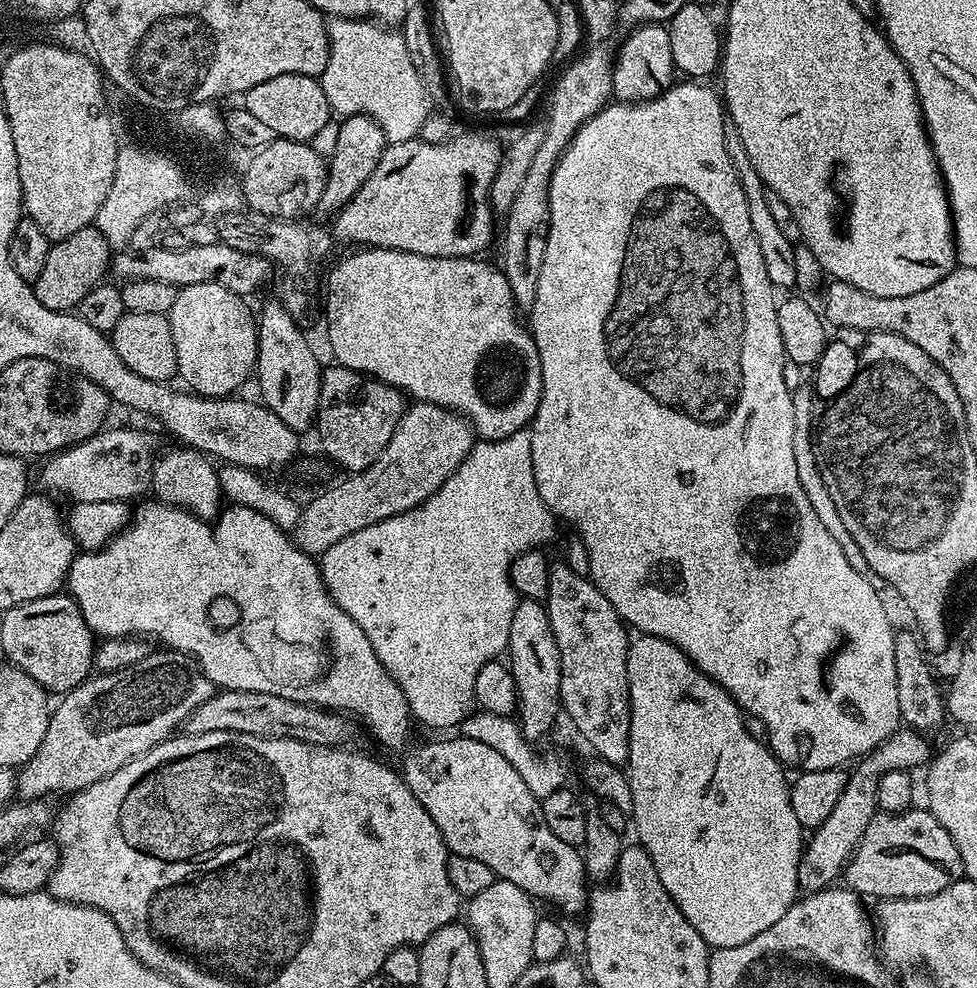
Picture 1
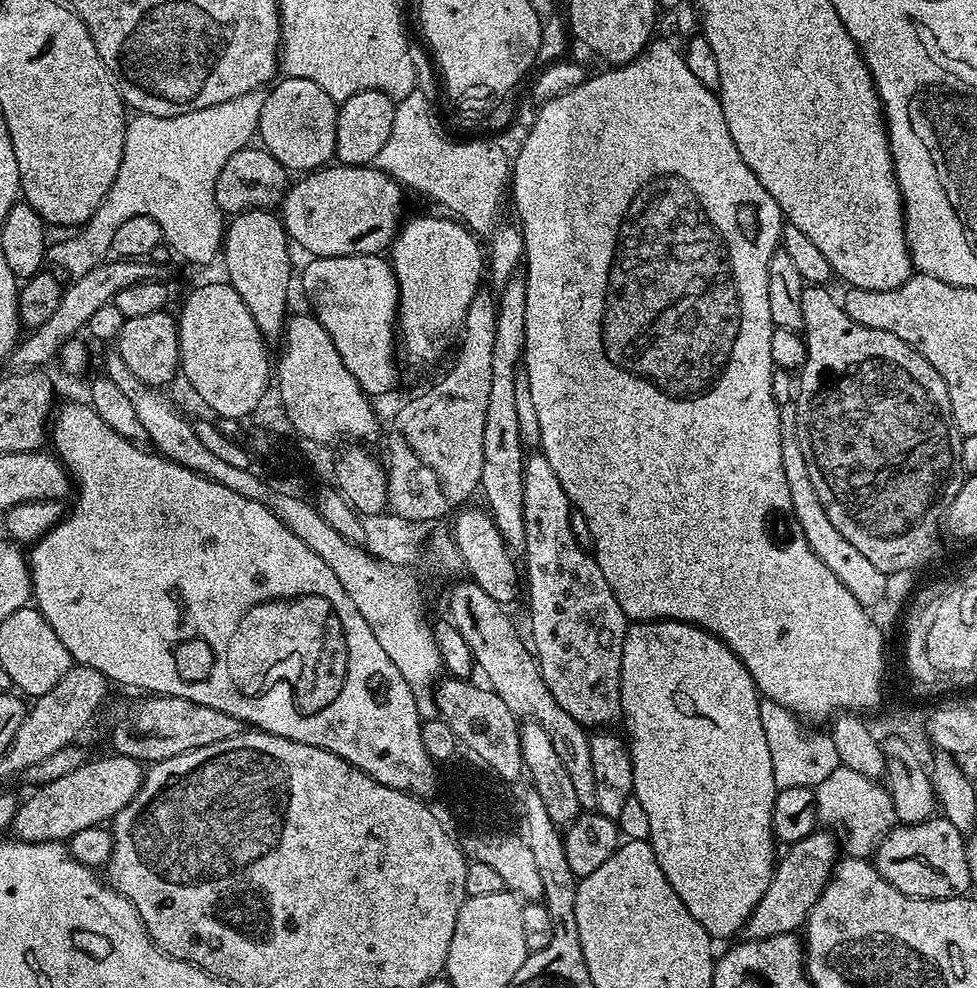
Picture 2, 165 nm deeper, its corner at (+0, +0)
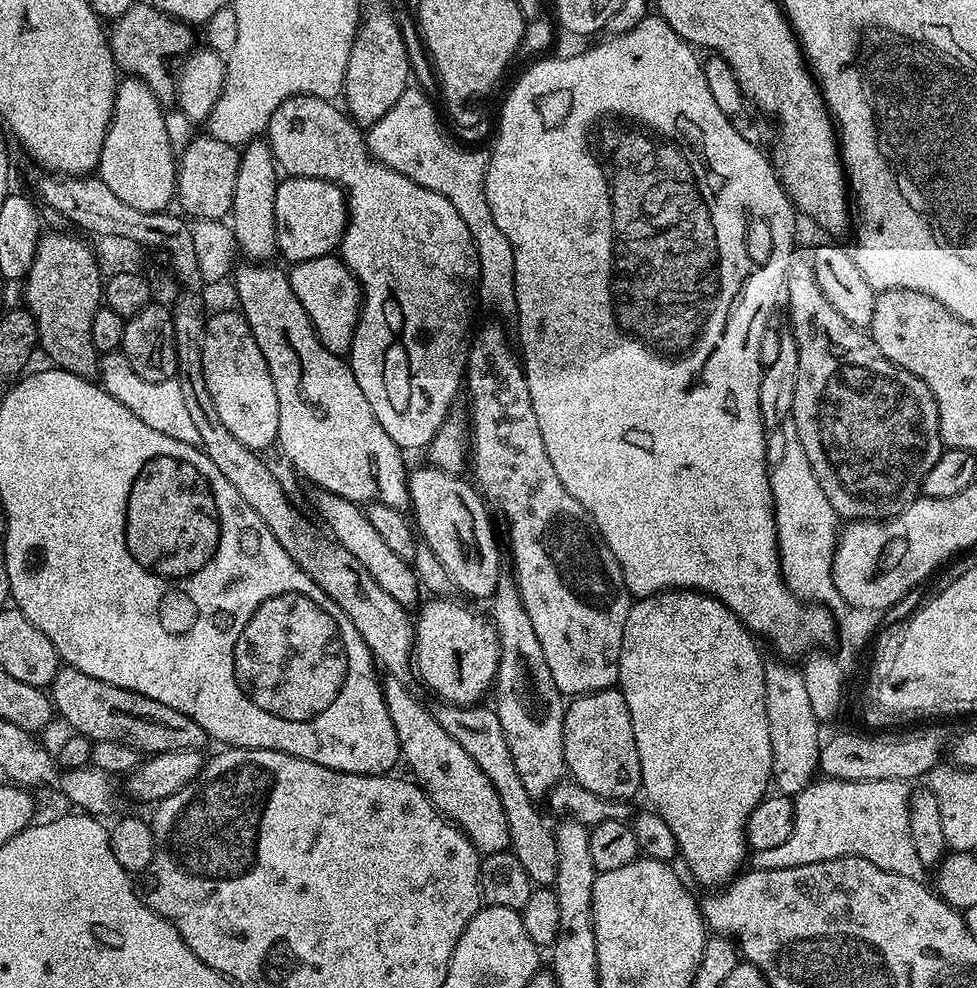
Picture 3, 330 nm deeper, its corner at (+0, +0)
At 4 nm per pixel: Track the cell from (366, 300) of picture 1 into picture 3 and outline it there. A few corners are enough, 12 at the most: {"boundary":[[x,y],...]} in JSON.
{"boundary":[[339,255],[293,263],[288,281],[322,346],[347,357],[362,303]]}

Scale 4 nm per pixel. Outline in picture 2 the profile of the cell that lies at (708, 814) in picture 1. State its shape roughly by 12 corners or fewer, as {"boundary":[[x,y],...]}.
{"boundary":[[629,627],[631,795],[682,906],[743,929],[776,870],[754,678]]}

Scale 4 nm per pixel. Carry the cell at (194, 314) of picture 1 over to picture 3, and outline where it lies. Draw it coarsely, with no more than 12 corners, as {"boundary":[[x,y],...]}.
{"boundary":[[239,311],[207,317],[206,390],[226,430],[277,443],[278,394]]}

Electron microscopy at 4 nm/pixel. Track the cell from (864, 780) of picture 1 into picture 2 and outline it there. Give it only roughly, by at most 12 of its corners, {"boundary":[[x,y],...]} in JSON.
{"boundary":[[814,831],[783,849],[742,932],[803,929],[838,863]]}

